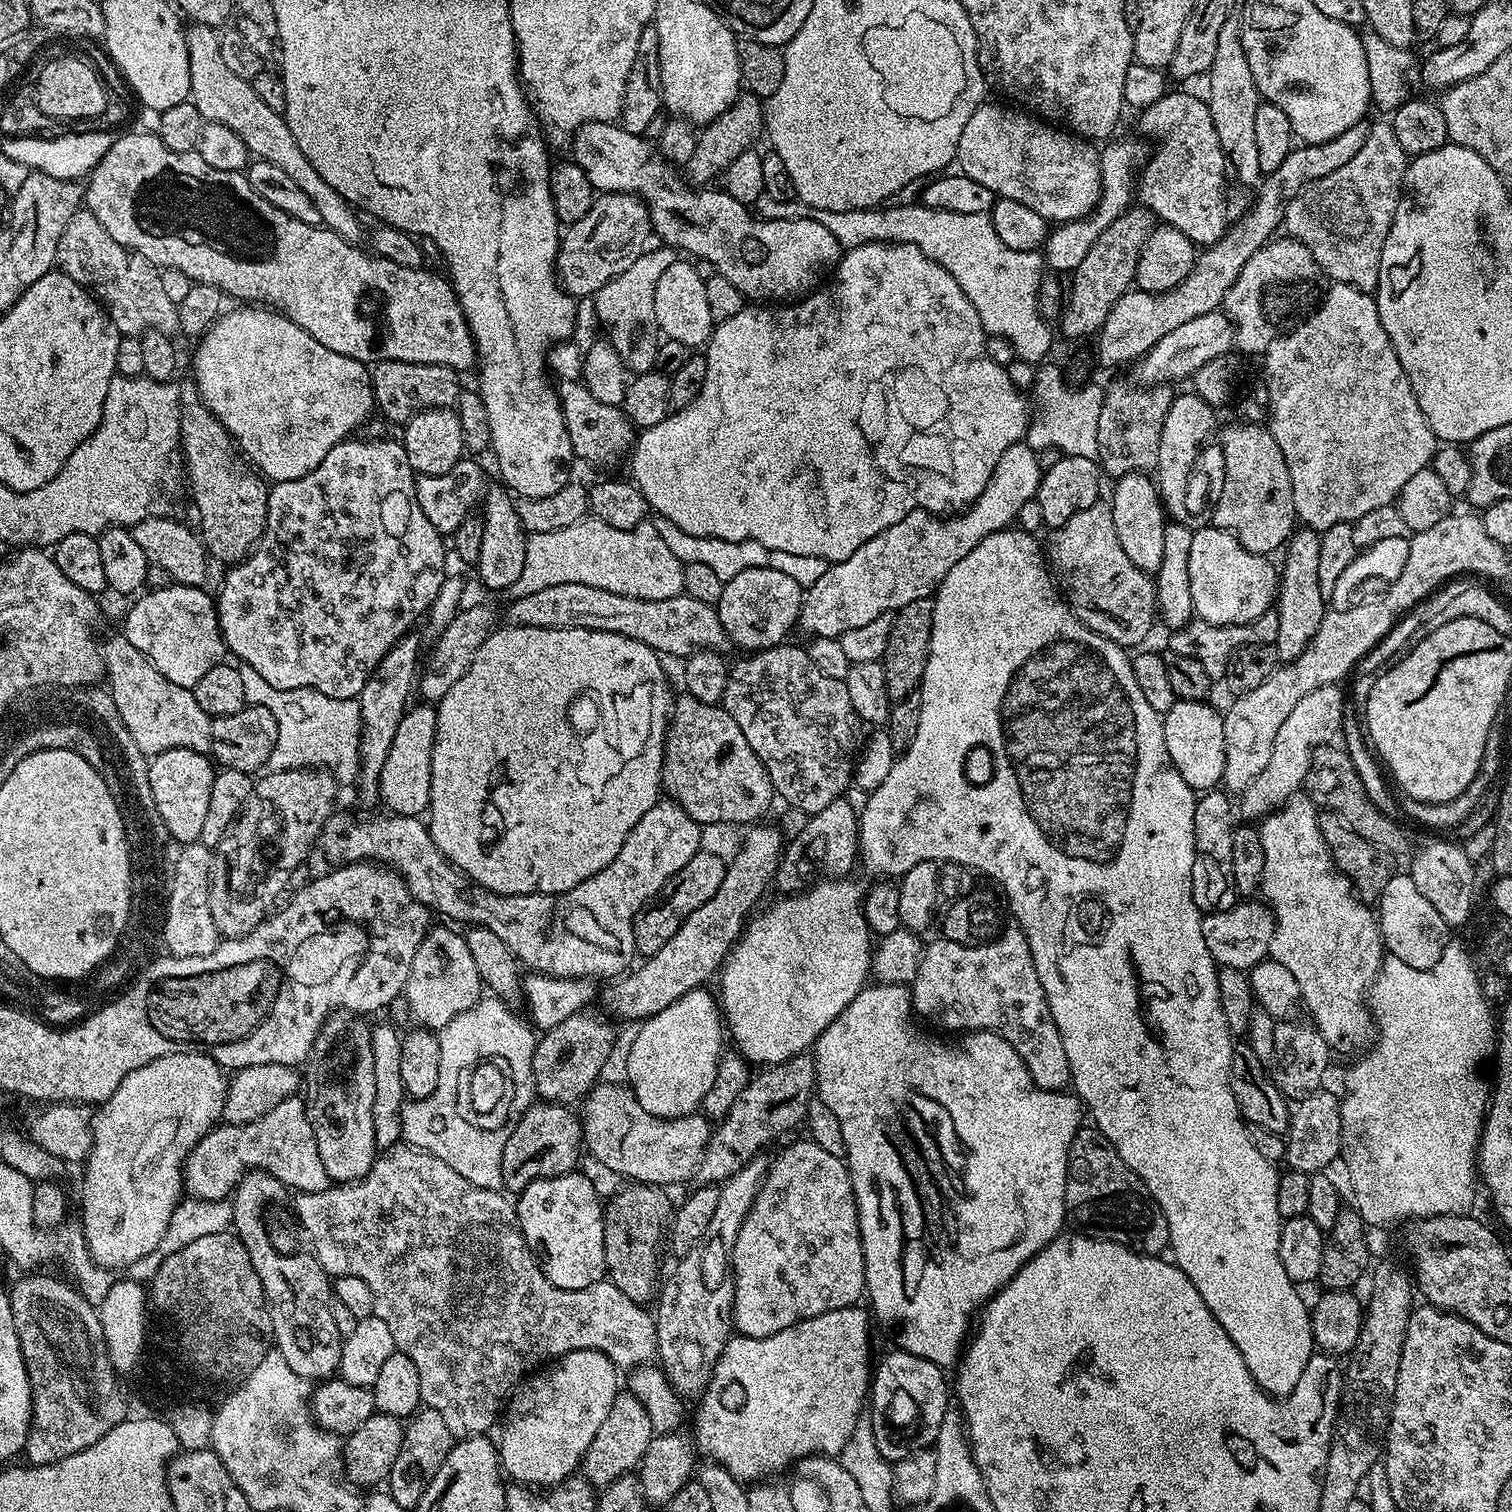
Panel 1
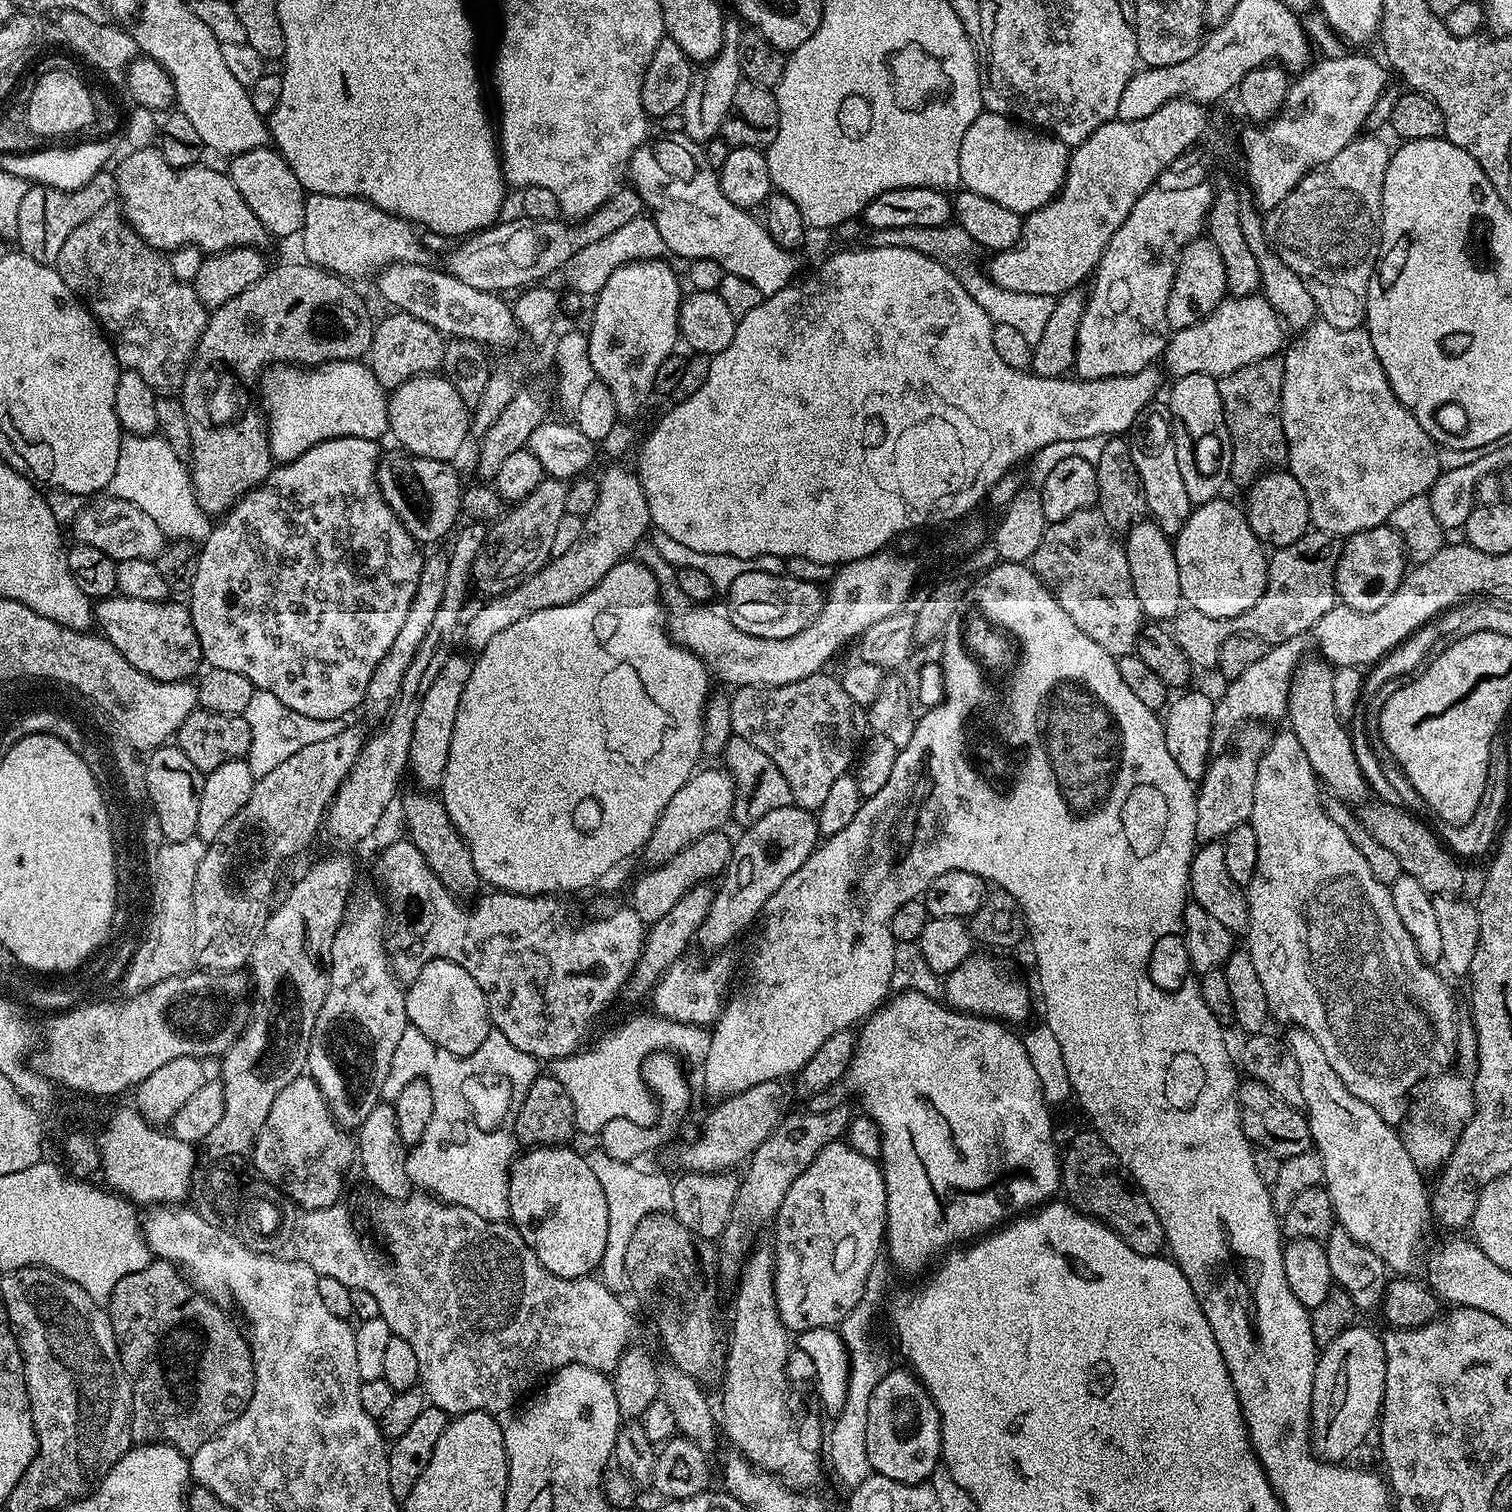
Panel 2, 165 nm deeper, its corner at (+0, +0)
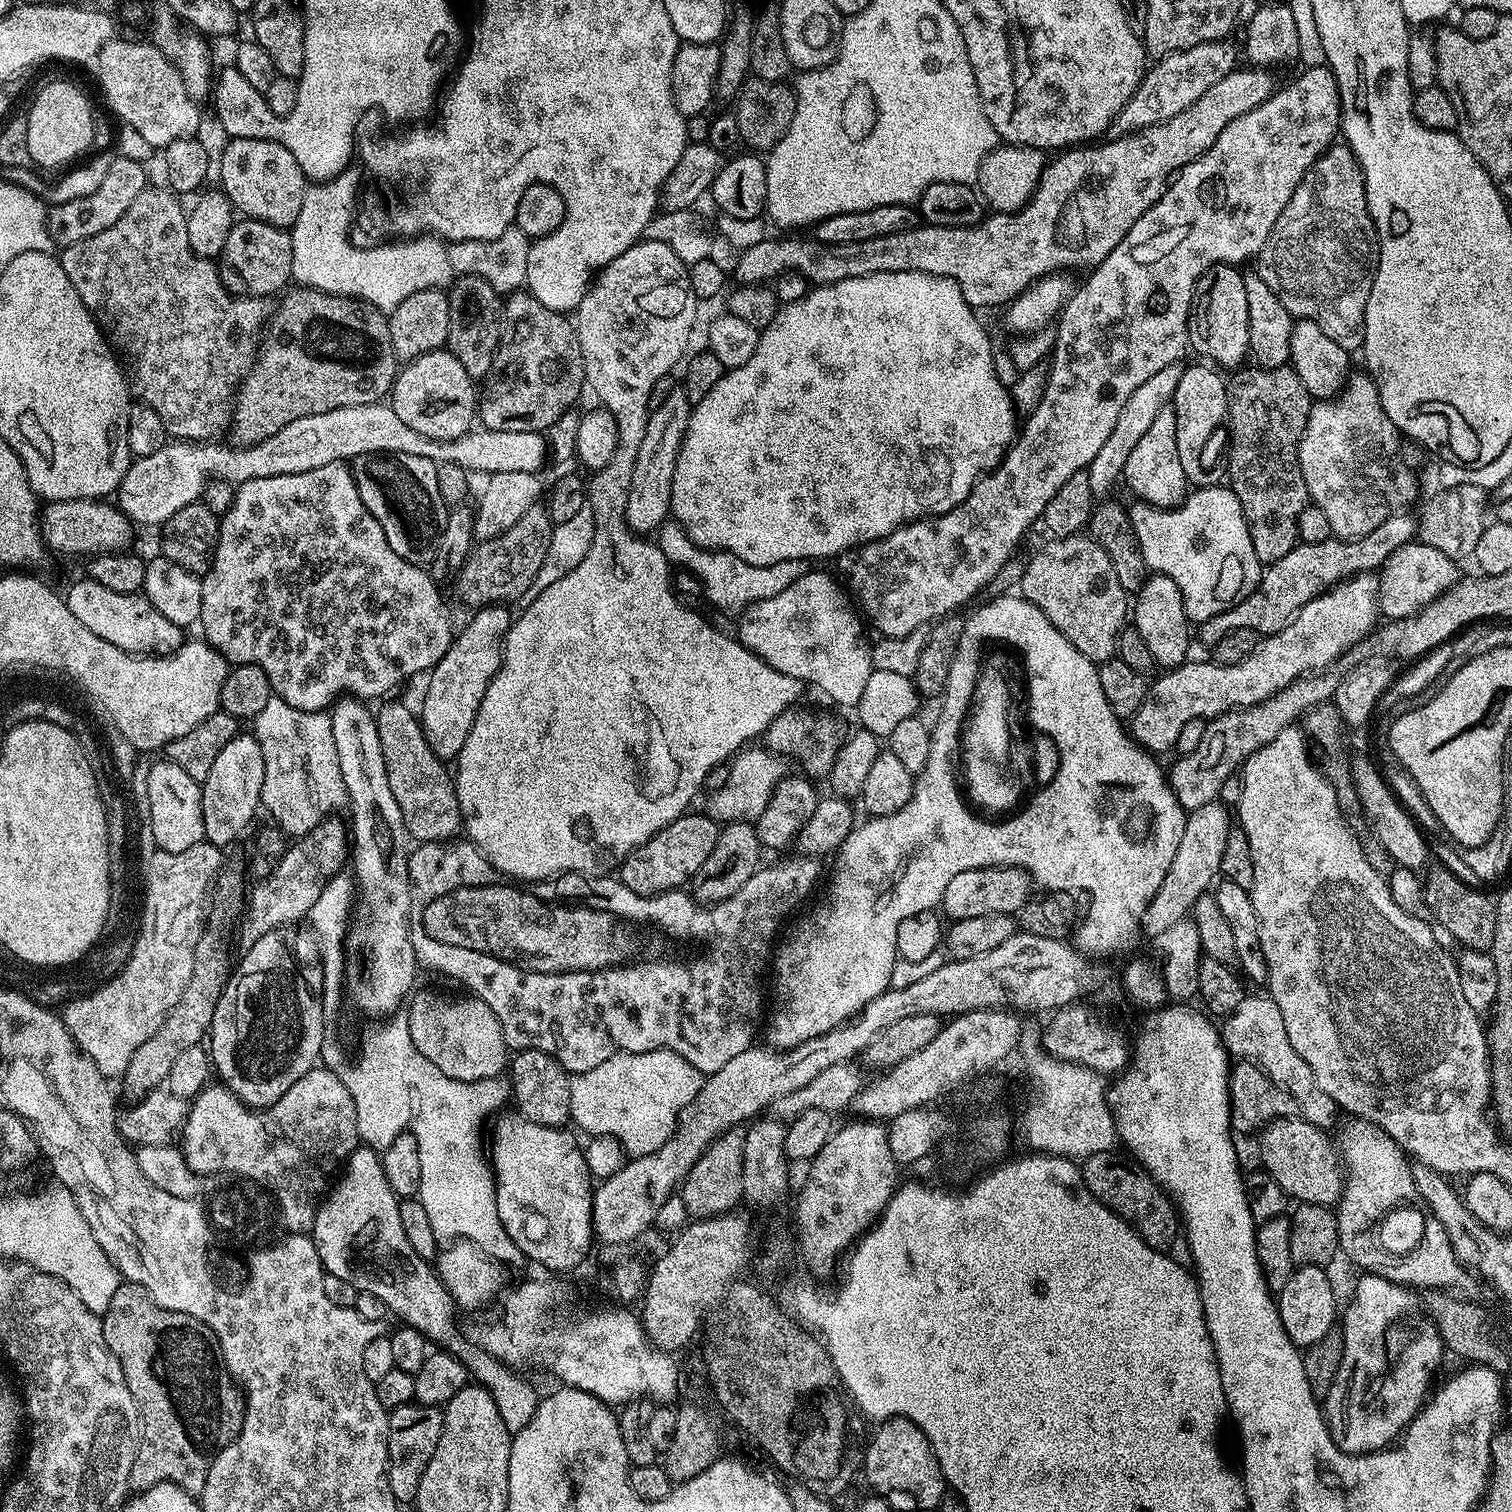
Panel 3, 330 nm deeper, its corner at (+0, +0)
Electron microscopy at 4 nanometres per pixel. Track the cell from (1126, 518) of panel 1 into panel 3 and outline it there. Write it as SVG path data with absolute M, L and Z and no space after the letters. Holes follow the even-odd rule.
M1159 574L1149 575L1139 592L1135 593L1134 603L1130 608L1130 620L1138 630L1138 634L1142 634L1142 642L1146 642L1154 662L1161 669L1177 668L1189 659L1190 621L1184 609L1182 590L1178 590L1178 582L1174 582L1174 578Z

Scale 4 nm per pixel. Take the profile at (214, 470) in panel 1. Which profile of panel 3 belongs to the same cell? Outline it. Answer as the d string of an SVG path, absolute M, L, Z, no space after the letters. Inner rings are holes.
M301 286L289 287L279 300L280 305L274 308L263 333L256 362L240 381L234 397L230 437L236 446L262 442L303 416L383 401L396 381L398 357L390 342L388 317L375 306Z

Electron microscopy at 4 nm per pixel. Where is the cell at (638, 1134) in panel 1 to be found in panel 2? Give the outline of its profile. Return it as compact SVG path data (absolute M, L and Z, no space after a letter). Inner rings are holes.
M778 1080L770 1082L762 1082L758 1086L750 1086L750 1090L739 1092L737 1096L730 1096L719 1101L720 1104L708 1117L704 1120L704 1129L700 1132L697 1140L692 1140L688 1144L688 1149L681 1154L680 1160L683 1166L690 1172L722 1172L725 1170L735 1169L735 1164L743 1165L752 1159L752 1156L758 1150L758 1146L762 1146L762 1142L766 1142L766 1138L770 1138L770 1134L780 1123L782 1119L782 1111L780 1107L784 1104L784 1087L785 1085Z

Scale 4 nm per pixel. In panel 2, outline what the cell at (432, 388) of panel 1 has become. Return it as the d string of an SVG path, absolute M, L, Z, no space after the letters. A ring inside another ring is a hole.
M399 310L389 311L384 321L372 329L366 363L385 390L394 390L415 376L427 376L443 369L446 337L434 326Z

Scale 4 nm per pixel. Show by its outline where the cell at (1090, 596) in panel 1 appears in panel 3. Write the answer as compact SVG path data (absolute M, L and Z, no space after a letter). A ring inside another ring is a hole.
M1088 534L1061 536L1049 541L1032 557L1027 557L1019 573L1019 595L1038 606L1038 610L1050 618L1052 625L1078 650L1082 650L1082 654L1086 654L1086 658L1094 662L1113 659L1117 655L1116 641L1120 638L1120 630L1125 627L1130 616L1130 596L1124 591L1122 582L1118 582L1118 574L1114 574L1114 562L1110 562L1110 554L1106 554L1100 543Z

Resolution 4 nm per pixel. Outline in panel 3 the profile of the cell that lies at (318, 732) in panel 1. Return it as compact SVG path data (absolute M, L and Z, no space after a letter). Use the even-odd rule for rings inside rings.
M273 695L270 702L257 714L254 721L254 735L262 750L264 763L264 781L260 803L273 821L279 825L283 820L292 820L295 824L306 824L317 820L323 824L333 815L332 808L342 805L348 799L346 782L342 782L342 770L338 766L338 750L334 750L334 734L330 734L330 715L327 711L307 712L290 706L282 697Z

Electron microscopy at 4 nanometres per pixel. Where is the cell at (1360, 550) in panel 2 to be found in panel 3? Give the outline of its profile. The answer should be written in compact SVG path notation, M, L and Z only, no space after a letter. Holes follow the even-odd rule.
M1419 542L1398 546L1378 572L1379 611L1383 615L1385 612L1388 620L1404 620L1405 617L1414 615L1456 583L1458 579L1456 568L1457 561L1446 558L1446 554L1442 554L1442 550L1434 550L1434 546L1426 546Z

